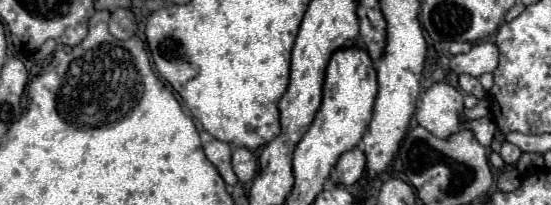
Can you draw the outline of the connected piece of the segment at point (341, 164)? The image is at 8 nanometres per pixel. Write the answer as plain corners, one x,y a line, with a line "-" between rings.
351,148
345,154
341,154
341,158
335,164
339,182
343,186
351,186
355,184
363,172
365,172
365,154
359,148

